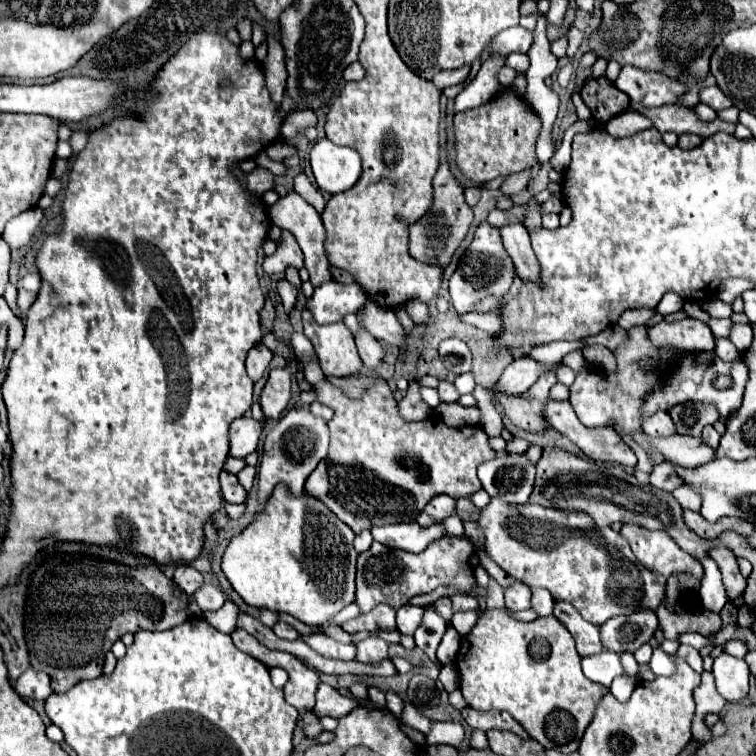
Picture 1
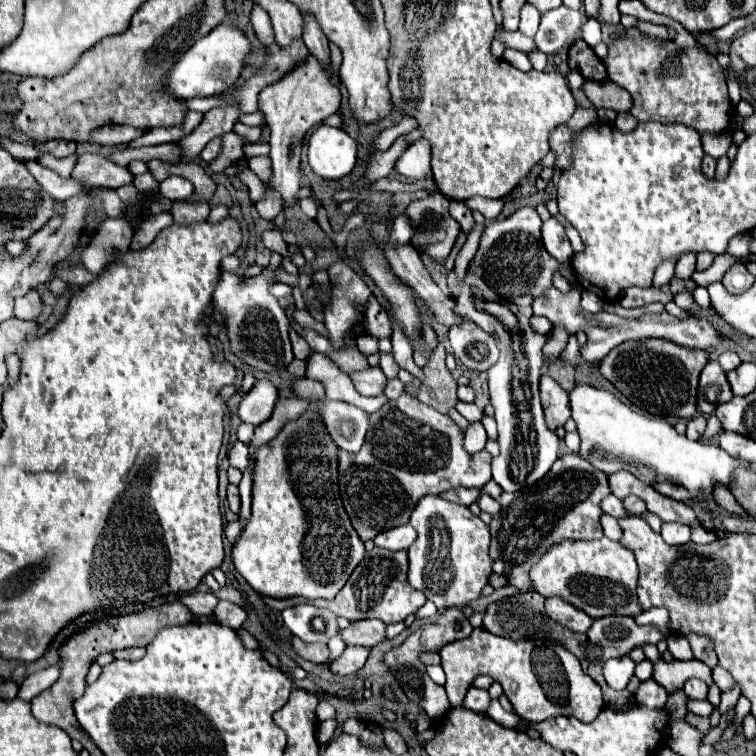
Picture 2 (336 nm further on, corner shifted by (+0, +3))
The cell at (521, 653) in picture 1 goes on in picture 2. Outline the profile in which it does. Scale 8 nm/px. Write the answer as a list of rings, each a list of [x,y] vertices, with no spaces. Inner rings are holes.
[[[475,628],[471,636],[445,644],[439,650],[439,656],[447,674],[445,690],[451,706],[461,706],[467,688],[481,674],[489,674],[499,682],[515,714],[529,722],[545,722],[555,716],[573,716],[577,720],[591,722],[605,704],[599,684],[581,670],[579,660],[571,652],[555,640],[545,640],[543,644],[529,640],[519,642],[495,636],[485,628]]]

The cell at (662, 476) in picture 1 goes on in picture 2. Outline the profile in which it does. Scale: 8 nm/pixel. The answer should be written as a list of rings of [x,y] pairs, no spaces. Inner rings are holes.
[[[627,496],[627,498],[623,500],[623,504],[625,504],[625,508],[627,508],[631,514],[643,514],[643,512],[647,512],[647,504],[645,504],[641,498],[637,498],[637,496]]]

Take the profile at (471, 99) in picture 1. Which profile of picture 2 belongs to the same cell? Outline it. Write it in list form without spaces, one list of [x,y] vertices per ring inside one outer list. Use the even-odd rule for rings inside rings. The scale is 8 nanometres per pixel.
[[[425,138],[413,142],[397,160],[395,170],[407,178],[431,178],[431,144]]]

